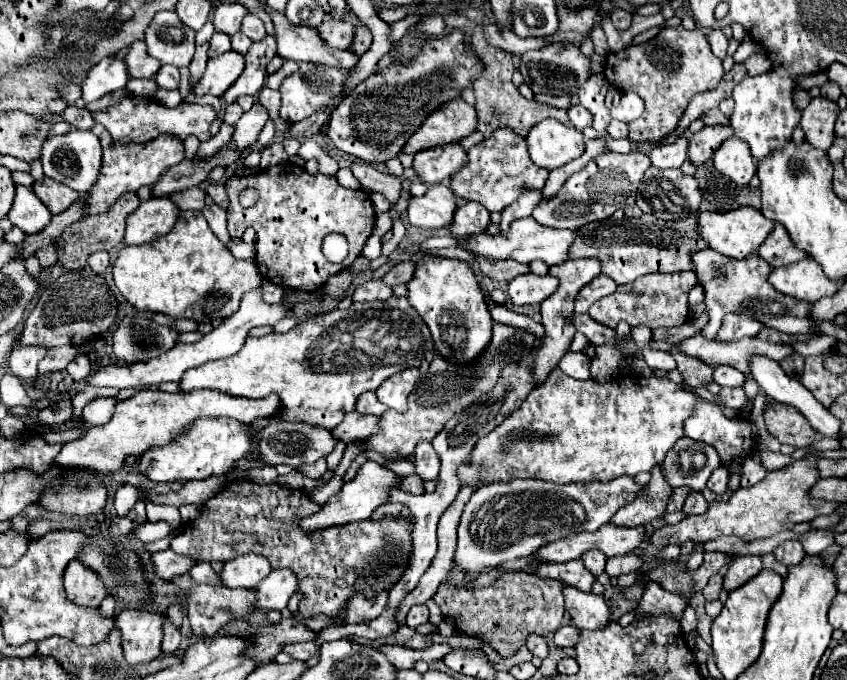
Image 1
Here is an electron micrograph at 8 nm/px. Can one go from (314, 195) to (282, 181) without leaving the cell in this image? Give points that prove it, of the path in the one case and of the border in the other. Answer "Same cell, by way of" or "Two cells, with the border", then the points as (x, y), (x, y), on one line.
Same cell, by way of (298, 187)

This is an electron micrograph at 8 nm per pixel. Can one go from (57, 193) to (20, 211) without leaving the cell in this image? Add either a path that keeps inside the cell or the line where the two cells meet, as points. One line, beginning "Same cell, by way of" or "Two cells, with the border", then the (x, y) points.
Two cells, with the border (32, 188), (37, 198), (54, 215)

